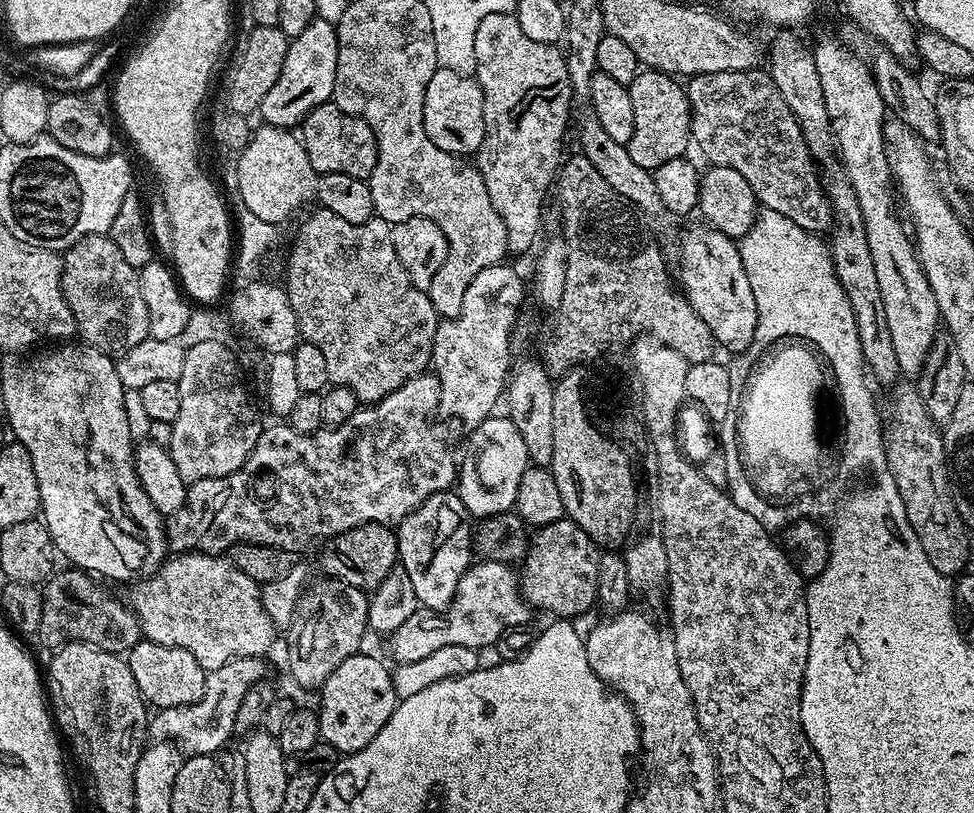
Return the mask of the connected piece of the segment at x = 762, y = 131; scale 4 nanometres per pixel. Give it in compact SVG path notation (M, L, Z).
M767 71L715 72L693 76L687 81L688 105L692 108L692 140L712 164L730 166L750 182L757 201L786 218L804 222L807 216L825 215L826 196L818 184L818 168L804 141L802 130L778 86Z

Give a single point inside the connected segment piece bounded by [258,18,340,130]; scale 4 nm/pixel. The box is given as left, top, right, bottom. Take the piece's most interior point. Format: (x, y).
(307, 80)

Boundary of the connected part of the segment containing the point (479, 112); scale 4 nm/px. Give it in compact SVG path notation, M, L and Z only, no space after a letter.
M437 67L424 95L424 129L434 146L454 156L468 158L479 152L484 137L484 95L479 82L470 76L454 74L454 70Z

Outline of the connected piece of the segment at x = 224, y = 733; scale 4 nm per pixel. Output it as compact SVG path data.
M238 656L235 660L226 662L226 666L211 669L206 675L202 698L186 706L159 709L148 725L149 737L156 742L171 742L194 756L219 753L225 747L223 744L228 739L233 739L232 727L238 706L242 706L242 698L246 698L246 690L250 690L254 682L265 679L264 662L254 656Z

